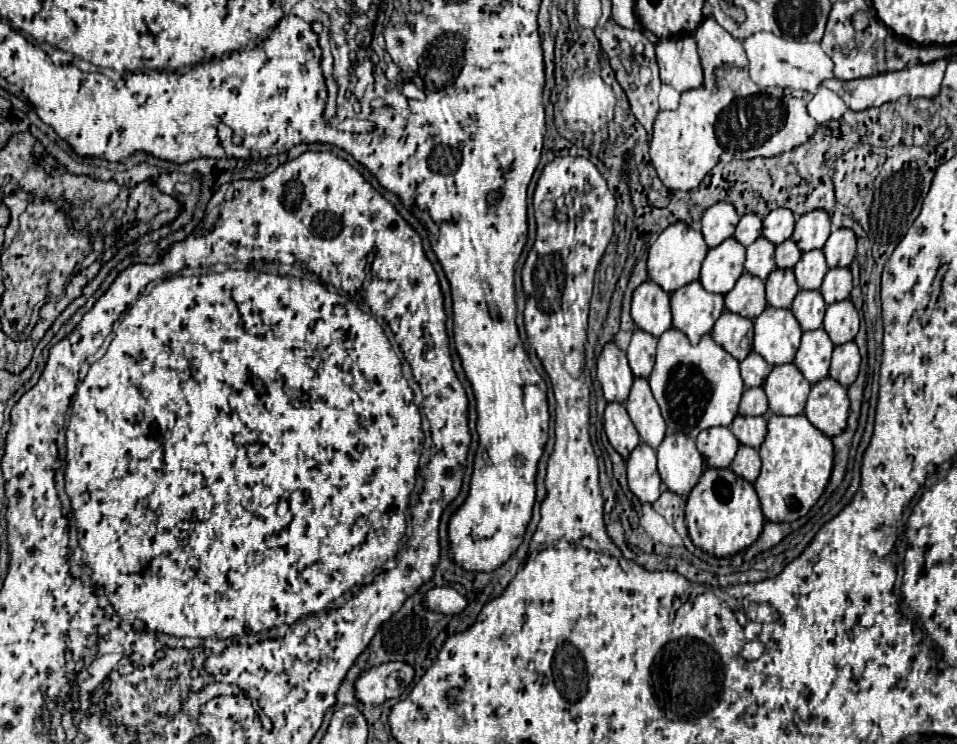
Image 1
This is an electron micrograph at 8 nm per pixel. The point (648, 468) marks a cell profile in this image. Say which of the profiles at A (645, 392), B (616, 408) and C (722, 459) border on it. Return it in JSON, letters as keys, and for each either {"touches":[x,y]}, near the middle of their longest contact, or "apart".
{"A":{"touches":[647,443]},"B":{"touches":[632,450]},"C":"apart"}

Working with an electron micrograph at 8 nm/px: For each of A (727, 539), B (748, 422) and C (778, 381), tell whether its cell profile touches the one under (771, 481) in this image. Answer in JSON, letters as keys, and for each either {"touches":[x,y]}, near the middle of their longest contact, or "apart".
{"A":{"touches":[759,501]},"B":{"touches":[765,433]},"C":{"touches":[785,415]}}

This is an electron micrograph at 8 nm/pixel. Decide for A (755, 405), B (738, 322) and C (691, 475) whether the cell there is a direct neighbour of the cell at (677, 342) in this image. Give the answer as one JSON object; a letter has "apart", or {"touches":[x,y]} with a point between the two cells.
{"A":{"touches":[739,401]},"B":{"touches":[724,348]},"C":{"touches":[681,433]}}

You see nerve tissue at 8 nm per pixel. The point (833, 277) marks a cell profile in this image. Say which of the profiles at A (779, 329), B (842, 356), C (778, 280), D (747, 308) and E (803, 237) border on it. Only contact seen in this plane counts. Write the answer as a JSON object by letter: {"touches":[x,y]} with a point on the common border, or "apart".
{"A":"apart","B":"apart","C":"apart","D":"apart","E":"apart"}

